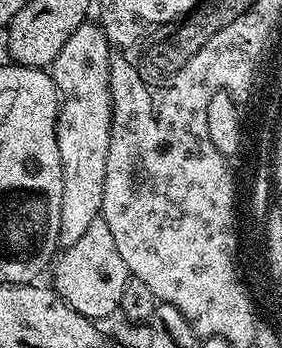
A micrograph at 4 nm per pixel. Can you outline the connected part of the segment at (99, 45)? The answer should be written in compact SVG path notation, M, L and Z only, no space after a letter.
M86 19L79 27L75 27L71 39L67 39L67 43L63 43L63 47L59 50L59 55L55 55L51 66L51 76L53 86L57 88L57 142L59 143L59 159L63 167L63 204L59 206L59 219L61 220L61 239L59 242L61 249L71 247L71 243L76 243L87 231L88 225L95 223L95 219L101 215L103 207L103 179L107 179L107 151L111 147L111 127L113 126L113 100L111 99L111 91L109 90L109 44L107 43L107 35L102 31L100 24L94 23L92 20Z

